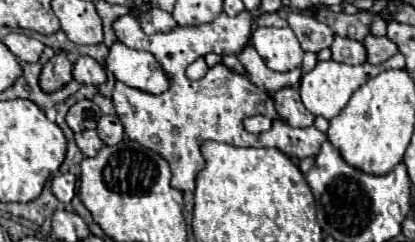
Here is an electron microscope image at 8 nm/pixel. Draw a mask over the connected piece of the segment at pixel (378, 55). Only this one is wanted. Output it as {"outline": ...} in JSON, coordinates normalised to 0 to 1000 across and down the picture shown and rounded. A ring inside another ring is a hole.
{"outline":[[[884,145],[880,202],[884,202],[884,260],[894,269],[923,260],[961,211],[937,153],[899,153],[899,145]]]}

